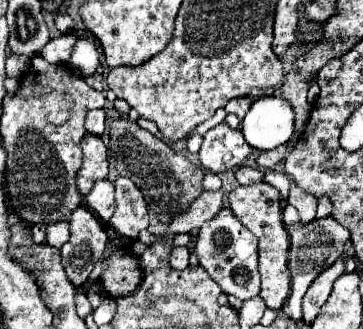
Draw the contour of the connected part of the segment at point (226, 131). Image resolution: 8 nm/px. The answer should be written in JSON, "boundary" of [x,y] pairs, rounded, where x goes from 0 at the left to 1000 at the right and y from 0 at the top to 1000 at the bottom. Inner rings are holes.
{"boundary":[[[603,377],[565,407],[548,480],[570,517],[609,529],[636,511],[669,505],[691,462],[697,450],[686,450],[664,395],[636,395],[625,377]]]}

